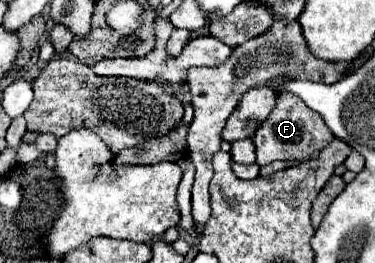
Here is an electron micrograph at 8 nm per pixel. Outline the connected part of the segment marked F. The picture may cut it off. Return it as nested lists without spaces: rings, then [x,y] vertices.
[[[283,91],[279,93],[273,113],[253,135],[253,143],[257,149],[257,165],[263,167],[273,161],[307,161],[313,153],[319,153],[333,139],[333,133],[313,109],[309,109],[297,95]]]

